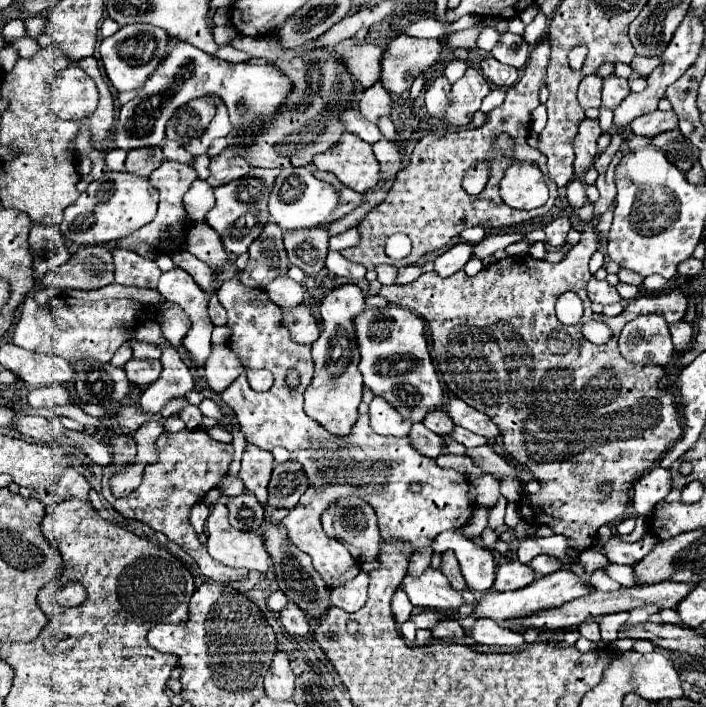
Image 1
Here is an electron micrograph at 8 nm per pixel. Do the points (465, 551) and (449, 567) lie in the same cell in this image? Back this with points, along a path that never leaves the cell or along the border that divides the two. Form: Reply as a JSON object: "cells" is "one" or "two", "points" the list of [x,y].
{"cells":"two","points":[[440,554],[447,550],[452,550],[455,553],[462,577],[465,579],[468,587]]}

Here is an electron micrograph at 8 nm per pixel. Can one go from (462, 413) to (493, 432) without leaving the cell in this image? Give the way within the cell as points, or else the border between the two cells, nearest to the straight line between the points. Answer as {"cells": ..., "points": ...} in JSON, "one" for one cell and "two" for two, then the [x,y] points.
{"cells":"one","points":[[464,411]]}

